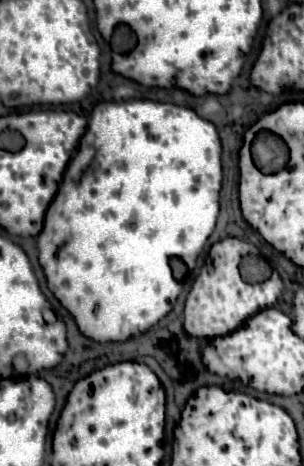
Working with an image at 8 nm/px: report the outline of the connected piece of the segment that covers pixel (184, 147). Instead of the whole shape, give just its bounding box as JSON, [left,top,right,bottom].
[38,99,222,342]

